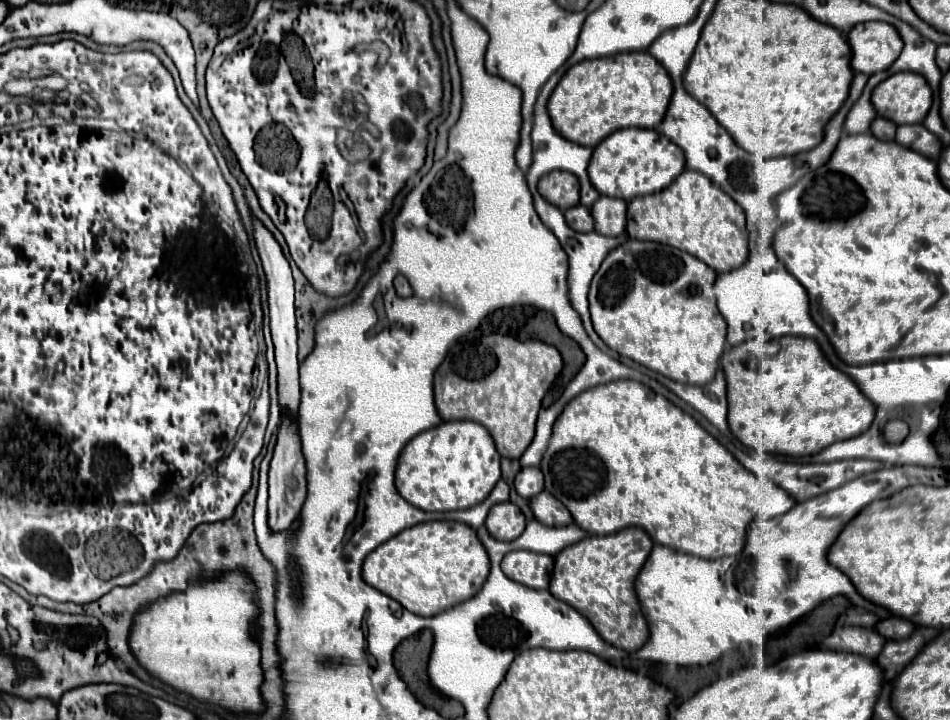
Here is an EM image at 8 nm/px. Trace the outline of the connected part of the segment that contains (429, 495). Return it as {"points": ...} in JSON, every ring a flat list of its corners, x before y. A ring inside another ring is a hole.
{"points":[[444,421,416,435,402,449,396,469,396,489,422,511,454,511,482,503,500,477,500,455,490,433,474,421]]}

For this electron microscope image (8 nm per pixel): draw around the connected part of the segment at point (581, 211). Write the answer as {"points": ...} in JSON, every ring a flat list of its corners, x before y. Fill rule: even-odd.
{"points":[[576,205,576,207,570,207,564,215,566,215,566,223,568,223,574,231,582,231,582,233,594,231,594,219,592,219,588,207]]}

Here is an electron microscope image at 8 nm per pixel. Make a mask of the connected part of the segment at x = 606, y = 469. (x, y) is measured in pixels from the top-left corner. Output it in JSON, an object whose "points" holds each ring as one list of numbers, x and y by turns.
{"points":[[630,379,610,381,610,383,598,385,598,387,592,387,588,391,582,391,578,397,574,397,564,407,558,421,554,423,554,433,552,433,552,439,550,439,550,445,546,449,546,455,542,459,540,469,542,469,544,477,546,477,546,491,552,491,552,495,556,499,560,499,570,509,574,521,584,531,588,531,592,535,610,535,610,533,616,533,616,531,620,531,624,527,640,527,660,545,672,547,672,549,682,551,682,553,692,553,696,557,706,557,706,559,730,557,730,555,742,553,744,543,746,543,746,535,748,535,748,527,754,521,754,517,756,517,756,513,760,509,760,503,764,499,762,481,752,471,742,467,736,461,736,457,720,441,716,441,688,413,678,409,666,397,654,393,650,387,646,387,646,385,638,383,638,381,630,381]]}

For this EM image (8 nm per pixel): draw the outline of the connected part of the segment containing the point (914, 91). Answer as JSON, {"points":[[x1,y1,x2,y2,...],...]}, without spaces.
{"points":[[902,71,874,89,872,103,880,117,886,117,896,125,922,123,932,107,932,89,922,75]]}

